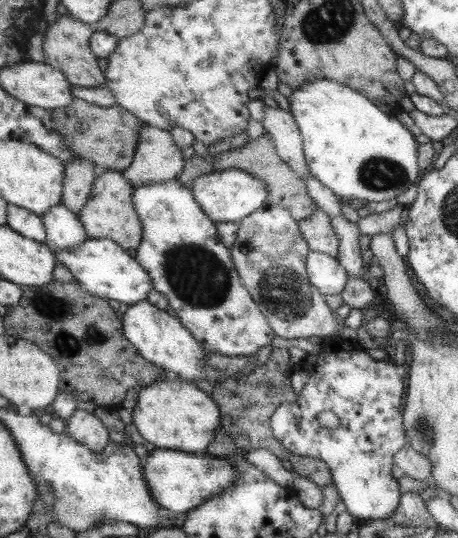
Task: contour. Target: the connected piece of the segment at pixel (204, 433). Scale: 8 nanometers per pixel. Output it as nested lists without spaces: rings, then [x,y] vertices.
[[[179,378],[179,380],[159,381],[142,389],[133,413],[133,420],[141,436],[152,443],[155,448],[199,454],[204,453],[208,442],[214,437],[214,430],[219,424],[219,415],[220,412],[214,400],[211,400],[193,382]]]

